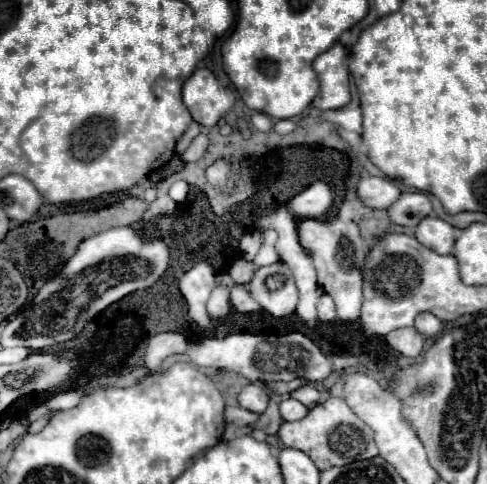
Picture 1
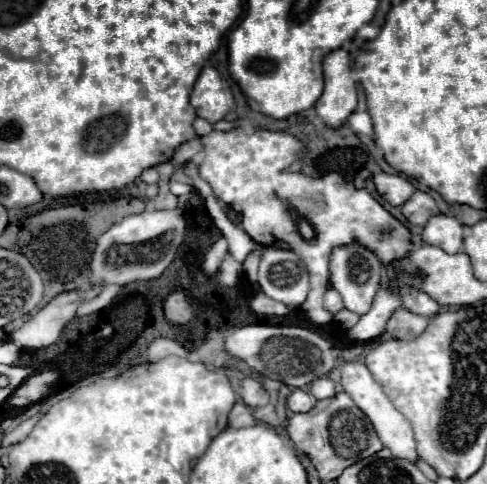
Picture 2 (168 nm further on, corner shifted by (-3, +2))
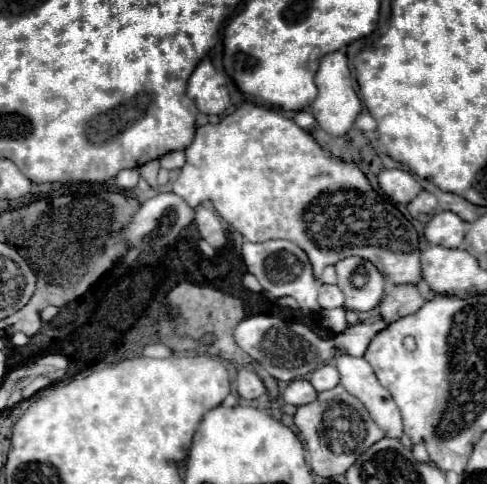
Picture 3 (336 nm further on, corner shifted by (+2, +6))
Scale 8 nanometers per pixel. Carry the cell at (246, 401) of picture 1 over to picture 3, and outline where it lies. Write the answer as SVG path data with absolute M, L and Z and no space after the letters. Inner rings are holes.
M241 369L235 379L235 391L239 393L241 399L251 401L251 399L259 399L261 395L265 395L265 385L257 377L257 373L253 373L249 369Z

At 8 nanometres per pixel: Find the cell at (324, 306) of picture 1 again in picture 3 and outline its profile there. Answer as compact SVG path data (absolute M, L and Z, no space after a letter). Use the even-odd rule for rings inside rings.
M321 285L319 287L319 305L323 309L333 309L333 307L343 307L343 293L337 285Z

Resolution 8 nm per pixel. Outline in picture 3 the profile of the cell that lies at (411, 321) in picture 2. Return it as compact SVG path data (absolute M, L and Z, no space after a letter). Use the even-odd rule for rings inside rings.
M397 285L387 291L379 303L379 313L387 325L399 321L405 315L413 315L423 307L425 299L413 285Z

